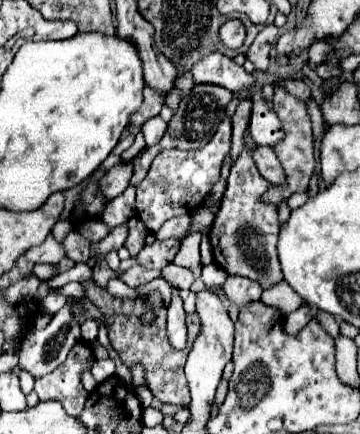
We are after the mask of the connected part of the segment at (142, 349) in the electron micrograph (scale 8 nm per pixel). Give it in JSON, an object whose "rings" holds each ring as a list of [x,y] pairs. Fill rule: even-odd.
{"rings":[[[84,282],[84,298],[90,300],[106,318],[108,322],[108,336],[110,342],[114,346],[114,350],[120,354],[120,360],[126,364],[126,368],[132,368],[136,364],[144,366],[146,372],[146,380],[148,386],[152,390],[152,394],[166,404],[176,404],[176,406],[188,406],[190,402],[190,392],[186,376],[182,372],[182,366],[187,360],[187,356],[192,349],[194,340],[200,332],[201,324],[198,315],[195,312],[186,314],[187,324],[187,343],[183,350],[176,352],[170,348],[168,344],[168,337],[166,334],[167,322],[167,308],[163,306],[161,294],[159,291],[152,291],[151,294],[145,298],[134,298],[134,300],[120,300],[114,298],[110,300],[110,294],[104,288],[98,288],[96,282]],[[155,305],[156,318],[152,326],[142,326],[140,324],[140,316],[144,314],[144,310]]]}

